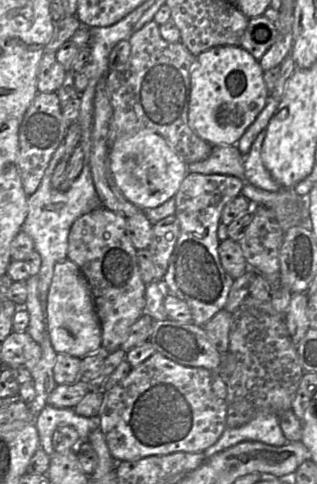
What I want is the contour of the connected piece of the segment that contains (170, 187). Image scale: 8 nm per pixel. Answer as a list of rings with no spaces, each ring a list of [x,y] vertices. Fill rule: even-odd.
[[[141,129],[117,139],[109,151],[110,169],[123,196],[140,209],[156,208],[174,198],[187,174],[186,164],[154,130]]]

